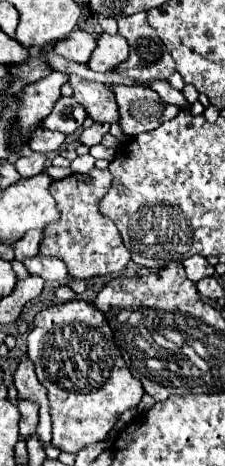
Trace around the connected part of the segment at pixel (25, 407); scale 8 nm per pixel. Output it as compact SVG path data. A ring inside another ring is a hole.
M19 399L17 407L19 407L19 411L21 411L19 435L25 437L25 439L29 439L29 437L35 433L35 429L37 429L37 421L39 421L37 411L39 411L39 407L37 407L35 403L31 403L31 401L23 401L23 399Z

